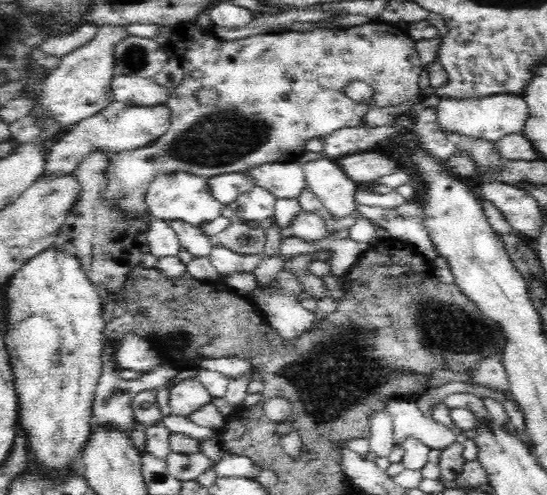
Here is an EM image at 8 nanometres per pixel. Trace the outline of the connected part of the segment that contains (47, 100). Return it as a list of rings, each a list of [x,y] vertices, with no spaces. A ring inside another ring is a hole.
[[[106,24],[97,26],[96,33],[90,41],[71,49],[62,56],[57,68],[53,69],[45,80],[45,94],[41,103],[53,110],[61,124],[70,127],[76,122],[91,118],[99,112],[115,104],[113,93],[113,80],[115,80],[115,68],[117,68],[117,48],[134,36],[129,32],[127,24]]]

